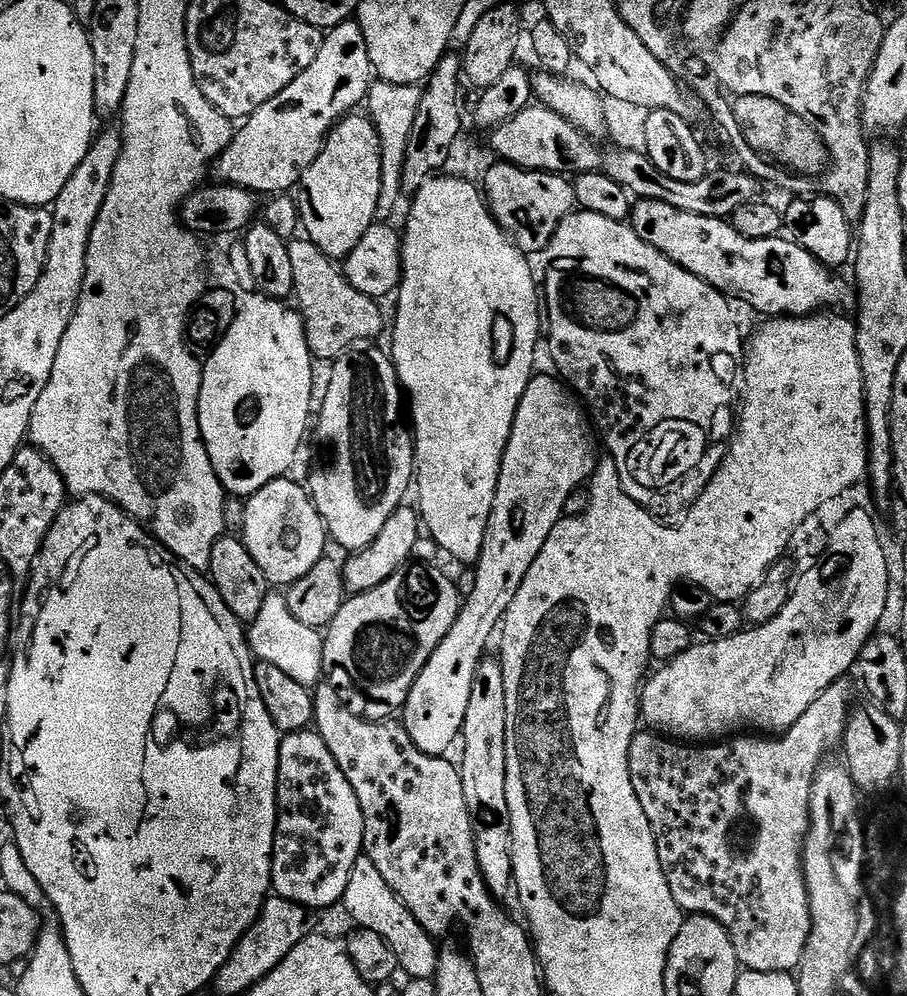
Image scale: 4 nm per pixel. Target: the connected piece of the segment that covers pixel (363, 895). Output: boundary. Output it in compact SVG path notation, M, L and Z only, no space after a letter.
M361 856L356 860L342 902L354 918L357 927L372 930L379 937L387 939L396 955L399 971L405 972L405 977L414 980L432 980L435 977L436 967L440 961L440 952L438 947L436 948L437 941L412 917L411 910L382 878L374 862L367 857Z

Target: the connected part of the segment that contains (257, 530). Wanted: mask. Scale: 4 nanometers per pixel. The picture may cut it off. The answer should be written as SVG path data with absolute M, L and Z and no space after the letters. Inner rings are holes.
M281 477L268 483L262 490L247 499L244 512L242 539L247 549L250 550L251 557L262 569L263 576L267 578L269 585L276 588L289 588L304 578L325 557L328 531L324 519L315 507L309 491L292 481L292 478Z

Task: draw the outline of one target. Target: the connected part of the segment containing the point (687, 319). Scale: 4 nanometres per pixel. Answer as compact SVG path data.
M577 210L567 216L548 244L546 259L548 269L545 270L544 276L542 272L542 292L546 297L546 344L548 340L552 360L556 363L555 371L586 405L591 423L598 429L599 435L600 432L604 435L604 444L608 447L607 455L615 458L616 469L620 471L621 477L629 481L632 479L644 488L668 488L671 484L678 483L707 458L712 444L718 443L719 440L727 441L734 432L738 377L746 360L746 340L740 337L740 324L728 305L731 304L729 297L717 288L710 287L702 278L679 268L670 258L666 258L666 254L654 250L654 246L642 242L642 238L638 238L638 234L632 229L631 223L606 218L593 212Z

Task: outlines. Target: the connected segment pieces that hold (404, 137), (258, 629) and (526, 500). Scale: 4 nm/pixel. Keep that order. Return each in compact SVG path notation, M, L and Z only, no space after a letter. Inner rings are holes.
M373 83L366 99L367 115L372 125L378 130L378 138L382 146L382 190L378 198L377 221L391 221L396 207L400 204L400 192L404 188L404 159L410 142L410 134L414 130L414 118L418 118L418 106L422 92L414 84Z
M269 593L262 614L251 621L246 635L248 647L252 649L252 655L257 661L278 666L290 674L294 682L302 682L302 686L312 690L325 679L324 636L317 629L298 622L298 618L290 614L290 606L283 593Z
M536 374L528 383L526 394L518 406L512 437L504 451L488 534L484 539L484 550L474 568L476 585L469 596L467 593L454 626L446 634L446 638L442 638L438 650L434 650L430 662L426 662L402 709L404 729L410 734L418 750L431 756L443 757L451 750L452 743L461 739L476 671L481 660L485 659L487 652L484 651L487 650L492 635L495 632L497 635L504 615L510 610L510 602L514 602L514 594L522 590L522 582L530 566L534 566L538 554L542 554L542 546L546 546L554 526L559 524L564 516L564 507L571 492L587 485L592 479L592 473L596 471L598 455L596 456L596 444L592 441L593 425L581 401L569 391L565 381L552 376Z

